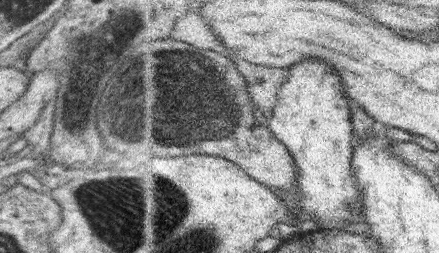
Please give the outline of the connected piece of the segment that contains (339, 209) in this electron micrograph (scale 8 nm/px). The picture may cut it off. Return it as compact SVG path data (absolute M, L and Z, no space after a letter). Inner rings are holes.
M309 59L292 67L290 78L281 86L279 101L270 121L270 128L278 138L286 143L291 153L296 157L300 171L300 186L302 193L299 205L302 210L315 214L317 220L325 228L342 228L353 221L353 211L356 205L364 203L364 193L361 181L354 172L353 137L357 135L354 124L354 113L351 107L351 97L346 94L346 83L343 76L327 61Z

